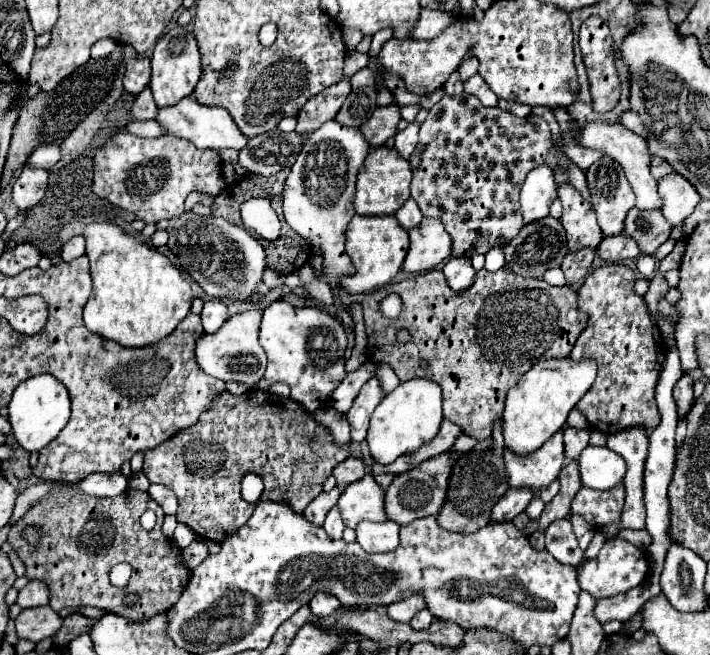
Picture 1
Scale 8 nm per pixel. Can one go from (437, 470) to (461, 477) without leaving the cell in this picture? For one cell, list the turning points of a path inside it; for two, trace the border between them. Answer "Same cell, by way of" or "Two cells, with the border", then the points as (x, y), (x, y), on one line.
Two cells, with the border (435, 516), (438, 516), (438, 513), (440, 512), (440, 509), (442, 508), (444, 501), (446, 500), (450, 466), (457, 459), (458, 455)

